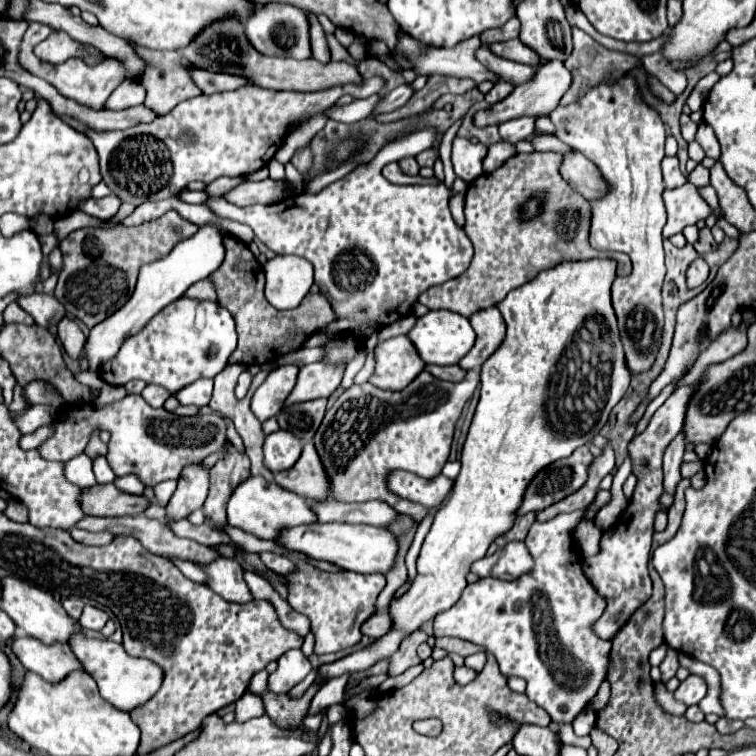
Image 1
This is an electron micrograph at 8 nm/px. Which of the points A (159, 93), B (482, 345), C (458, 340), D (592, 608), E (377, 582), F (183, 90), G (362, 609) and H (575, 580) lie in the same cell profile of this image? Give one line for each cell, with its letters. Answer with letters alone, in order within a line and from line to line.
A F
B
C
D H
E G

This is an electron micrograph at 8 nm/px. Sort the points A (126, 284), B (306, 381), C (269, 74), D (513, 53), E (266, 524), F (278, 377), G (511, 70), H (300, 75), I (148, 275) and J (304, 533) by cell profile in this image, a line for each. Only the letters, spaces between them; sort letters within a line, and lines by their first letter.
A
B
C H
D
E
F
G
I
J

